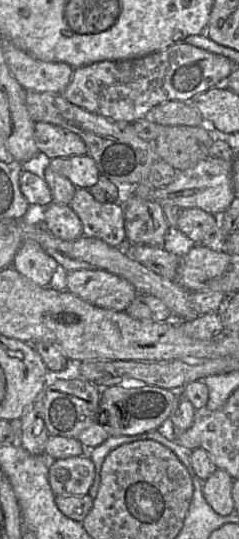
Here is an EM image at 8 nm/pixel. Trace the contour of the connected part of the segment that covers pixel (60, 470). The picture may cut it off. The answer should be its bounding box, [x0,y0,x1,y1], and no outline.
[48,456,95,496]

